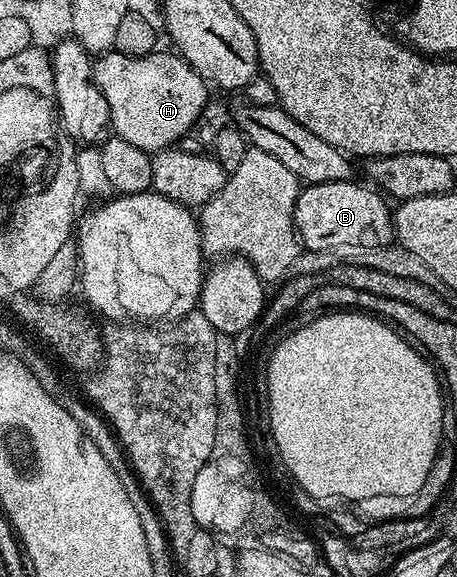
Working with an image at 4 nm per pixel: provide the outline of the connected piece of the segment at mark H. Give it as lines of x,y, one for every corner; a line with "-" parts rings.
156,50
149,56
105,52
94,61
93,75
99,93
109,102
111,132
150,154
178,145
207,108
207,81
171,50

